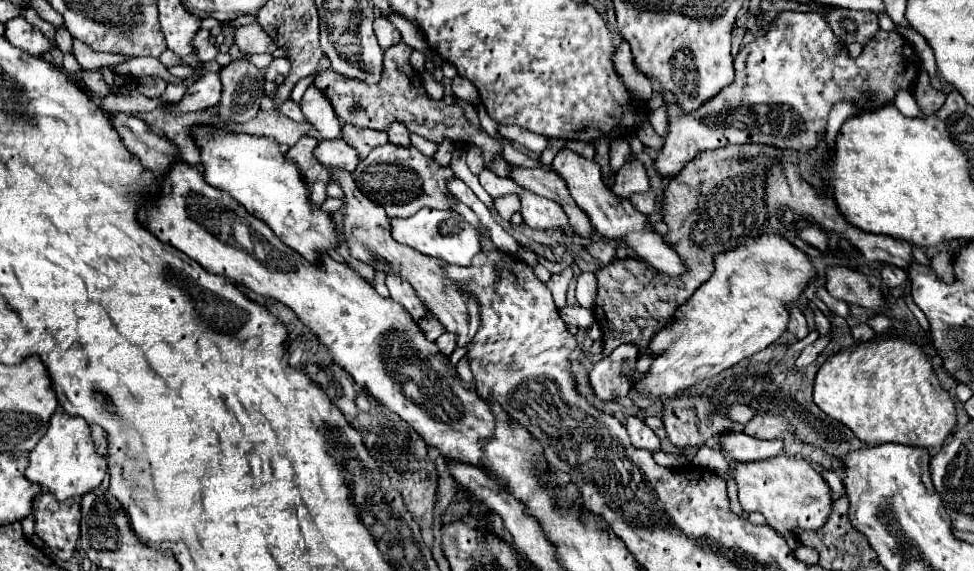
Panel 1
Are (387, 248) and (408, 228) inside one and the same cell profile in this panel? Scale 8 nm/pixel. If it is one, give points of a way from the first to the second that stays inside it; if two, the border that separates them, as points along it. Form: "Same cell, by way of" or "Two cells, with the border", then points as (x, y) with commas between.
Two cells, with the border (391, 219), (392, 236), (397, 243), (413, 247), (419, 253), (440, 259), (446, 264)

